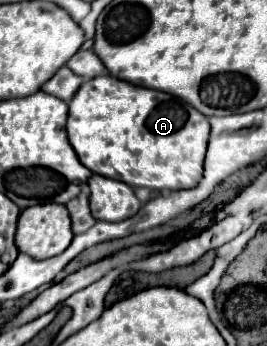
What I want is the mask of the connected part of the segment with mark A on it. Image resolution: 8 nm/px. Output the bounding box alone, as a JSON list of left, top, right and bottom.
[66,75,210,191]

